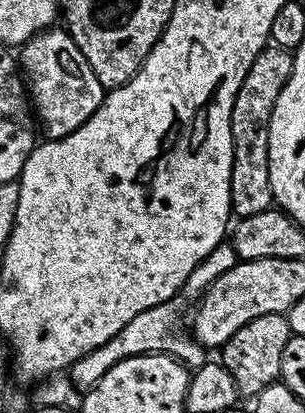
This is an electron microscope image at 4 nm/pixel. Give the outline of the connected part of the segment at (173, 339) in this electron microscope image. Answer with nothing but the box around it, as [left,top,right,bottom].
[67,244,238,392]

